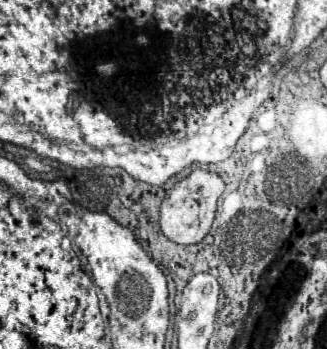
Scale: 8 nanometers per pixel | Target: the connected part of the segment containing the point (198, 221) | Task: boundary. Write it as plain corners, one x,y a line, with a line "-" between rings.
203,168
191,170
189,176
185,176
177,184
173,184
171,190
167,190
167,194
161,202
161,230
163,230
163,234
177,244
201,242
211,228
211,222
215,218
215,206
217,206
221,192
223,192
223,180
219,174
203,170

